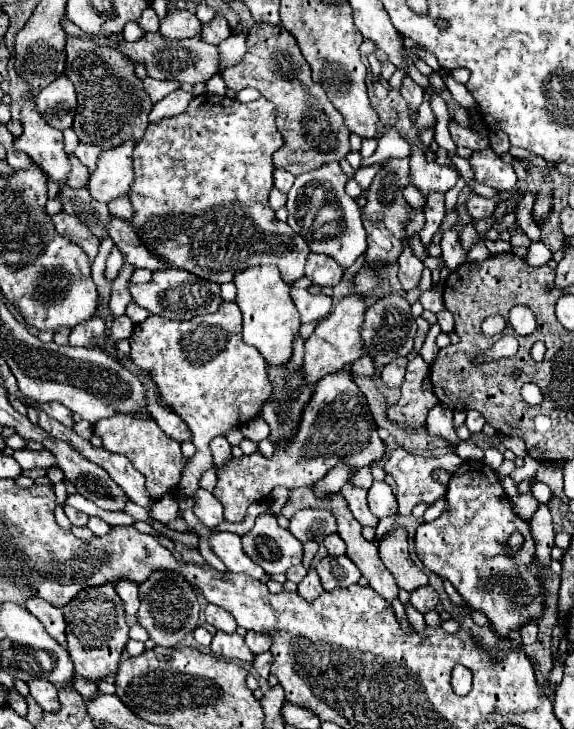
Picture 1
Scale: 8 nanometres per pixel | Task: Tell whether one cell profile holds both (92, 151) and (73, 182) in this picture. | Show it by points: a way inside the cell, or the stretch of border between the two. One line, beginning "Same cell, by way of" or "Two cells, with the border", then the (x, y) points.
Two cells, with the border (74, 155), (76, 155), (80, 159), (80, 162), (82, 162), (84, 166), (87, 166), (89, 173), (91, 173)

